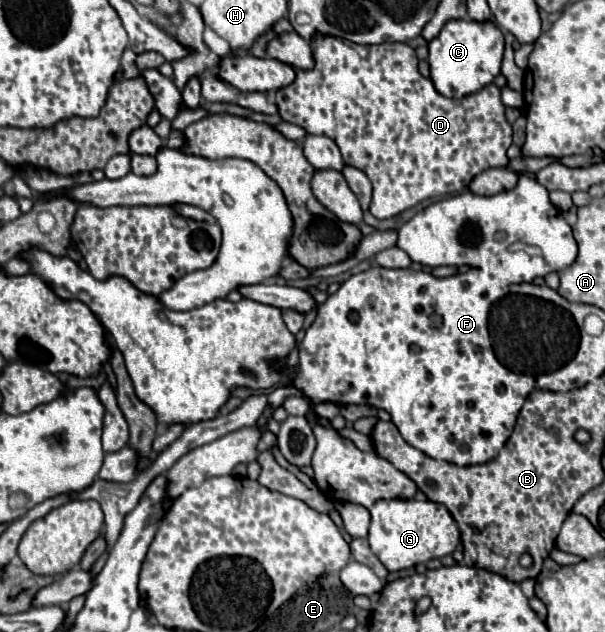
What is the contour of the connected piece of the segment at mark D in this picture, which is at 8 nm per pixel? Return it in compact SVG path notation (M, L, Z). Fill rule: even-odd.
M316 33L312 39L310 39L310 45L312 45L312 53L314 53L314 69L298 69L296 71L296 81L294 85L288 85L286 89L282 91L276 91L276 105L278 105L278 115L282 117L282 121L286 123L294 123L298 127L302 127L306 133L312 133L312 135L326 135L330 139L336 141L340 153L342 153L342 159L346 165L352 165L352 167L358 167L362 169L370 183L372 183L372 203L370 203L370 213L378 219L388 219L388 217L394 217L398 213L402 213L404 209L410 209L412 205L428 199L428 197L436 197L436 195L446 195L446 193L456 193L456 191L466 191L470 181L490 169L490 167L506 167L508 165L508 157L506 157L506 149L510 147L512 143L512 127L510 123L506 121L506 115L504 115L504 105L500 101L500 89L490 83L486 85L484 89L480 89L478 93L472 93L472 95L466 95L464 99L448 99L444 95L440 95L436 89L434 89L434 83L430 79L424 79L418 71L418 57L416 57L416 51L406 45L406 43L380 43L380 45L358 45L358 43L352 43L352 41L346 41L346 39L340 39L340 37L330 37L330 35L320 35Z

